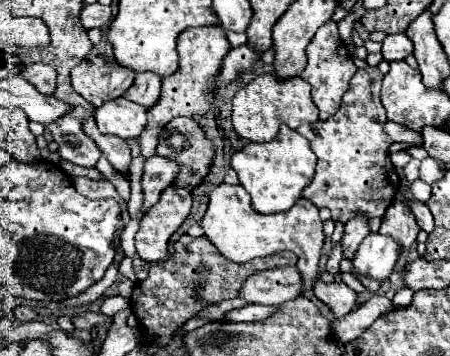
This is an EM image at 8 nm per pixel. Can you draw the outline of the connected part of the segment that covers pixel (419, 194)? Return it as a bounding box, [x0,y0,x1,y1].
[410,179,432,203]

